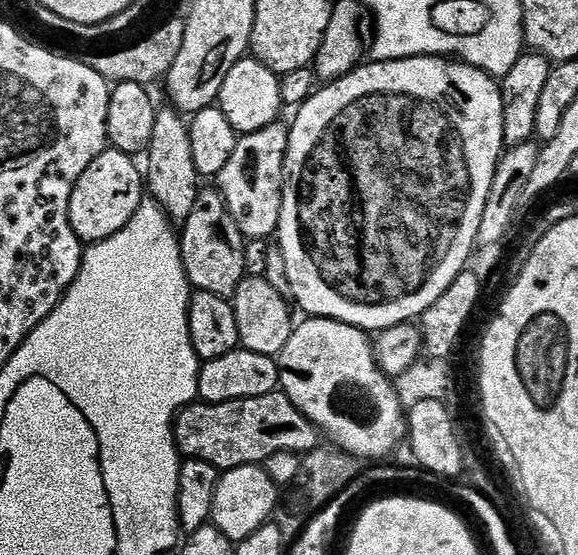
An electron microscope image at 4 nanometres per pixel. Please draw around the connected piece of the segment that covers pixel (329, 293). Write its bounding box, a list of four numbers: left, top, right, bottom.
[277,56,505,332]

